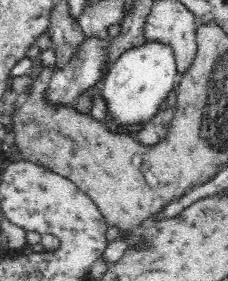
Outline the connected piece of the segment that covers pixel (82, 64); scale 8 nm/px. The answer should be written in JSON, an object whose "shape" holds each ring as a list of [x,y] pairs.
{"shape":[[[85,39],[78,55],[66,69],[57,70],[48,87],[43,91],[43,100],[49,105],[72,105],[72,102],[88,86],[103,81],[103,57],[106,39]]]}

